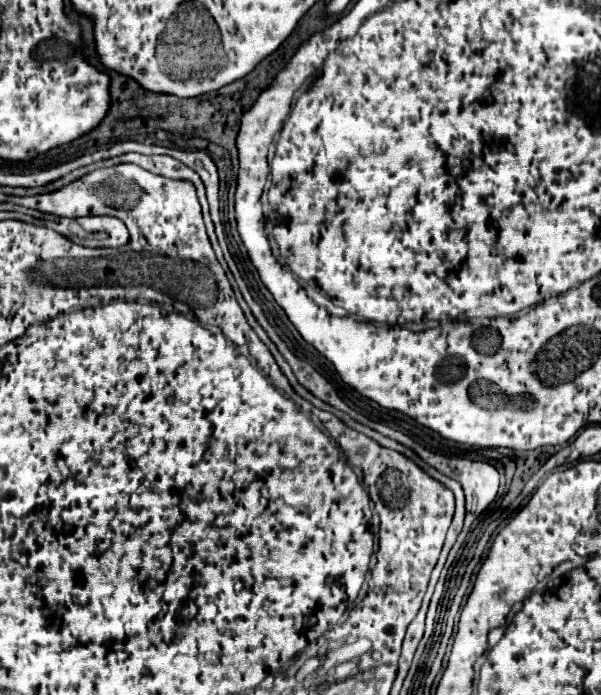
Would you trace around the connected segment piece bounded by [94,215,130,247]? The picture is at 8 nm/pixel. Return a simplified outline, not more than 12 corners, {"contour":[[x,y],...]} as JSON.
{"contour":[[94,217],[94,233],[116,237],[120,247],[130,239],[124,221]]}

